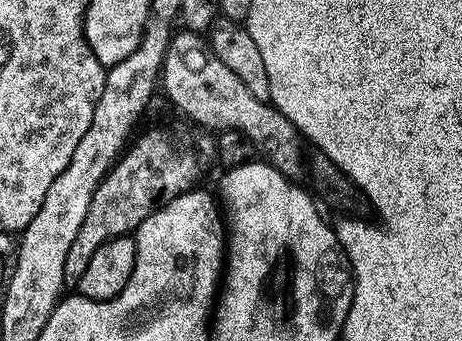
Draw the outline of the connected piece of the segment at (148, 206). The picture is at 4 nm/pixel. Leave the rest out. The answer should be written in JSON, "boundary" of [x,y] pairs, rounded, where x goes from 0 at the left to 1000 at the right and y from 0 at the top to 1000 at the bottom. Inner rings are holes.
{"boundary":[[[320,384],[303,396],[297,399],[299,413],[294,408],[273,437],[255,475],[238,493],[238,504],[223,519],[219,543],[199,578],[199,601],[190,601],[190,636],[182,636],[182,660],[173,660],[173,683],[165,683],[165,707],[156,707],[156,730],[147,730],[147,754],[139,754],[139,812],[145,833],[167,833],[169,818],[182,812],[182,789],[190,789],[190,765],[199,765],[199,742],[208,742],[216,718],[297,677],[331,619],[364,601],[400,560],[422,557],[426,537],[420,534],[437,513],[437,478],[429,469],[426,449],[409,443],[403,431],[383,431],[359,384]]]}

